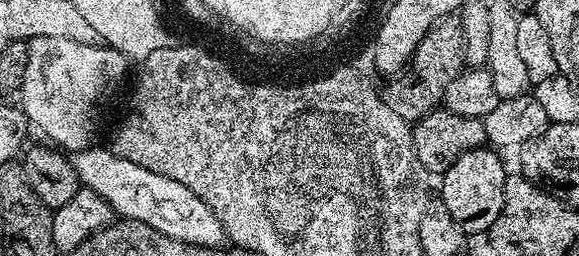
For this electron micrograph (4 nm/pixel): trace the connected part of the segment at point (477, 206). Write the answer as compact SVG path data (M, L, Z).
M477 147L474 151L464 153L441 172L440 202L446 206L448 213L452 213L452 221L456 221L467 236L474 237L481 231L482 234L489 232L496 217L500 217L500 209L504 209L504 181L508 168L497 154L501 155L497 150Z

